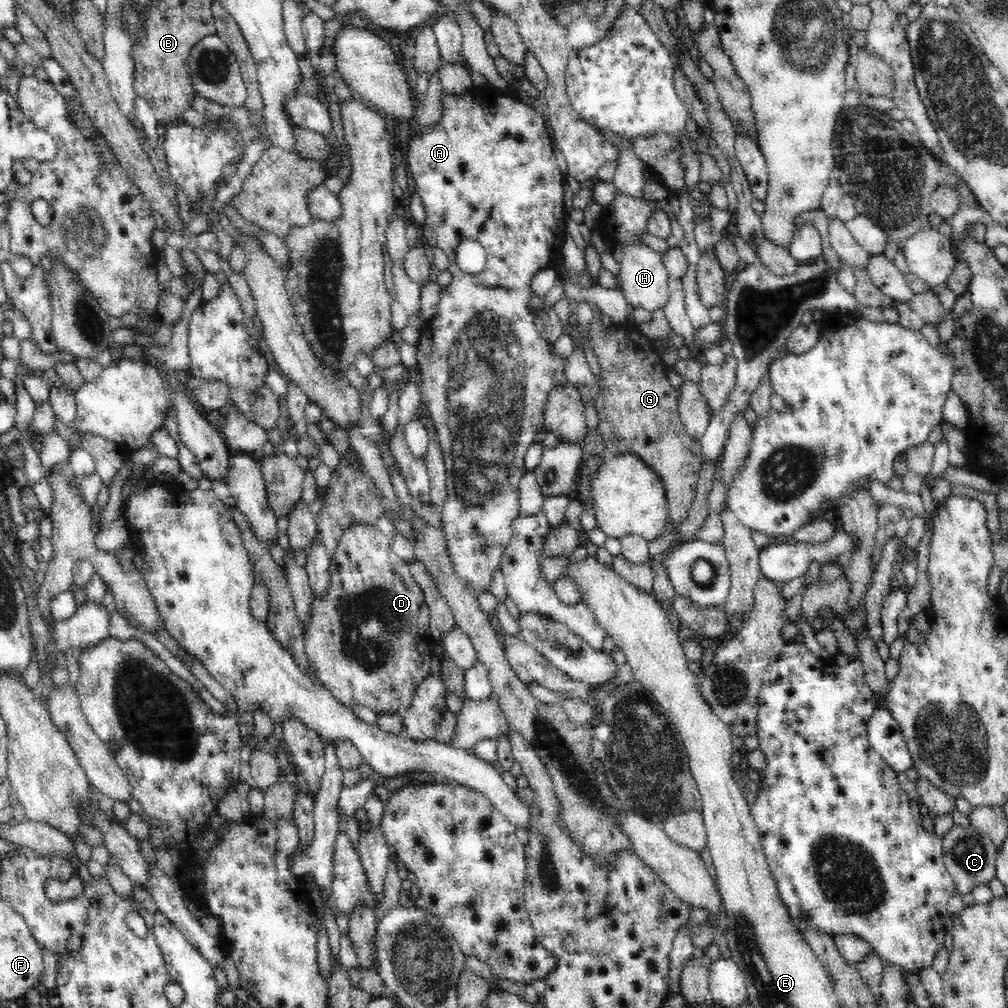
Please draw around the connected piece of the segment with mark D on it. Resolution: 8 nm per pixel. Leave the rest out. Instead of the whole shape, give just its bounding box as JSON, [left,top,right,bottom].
[301,522,435,717]

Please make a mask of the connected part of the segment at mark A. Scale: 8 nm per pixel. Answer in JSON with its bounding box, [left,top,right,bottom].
[400,92,570,596]

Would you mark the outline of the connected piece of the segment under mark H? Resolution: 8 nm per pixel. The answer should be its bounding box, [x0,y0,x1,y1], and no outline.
[621,243,671,312]

